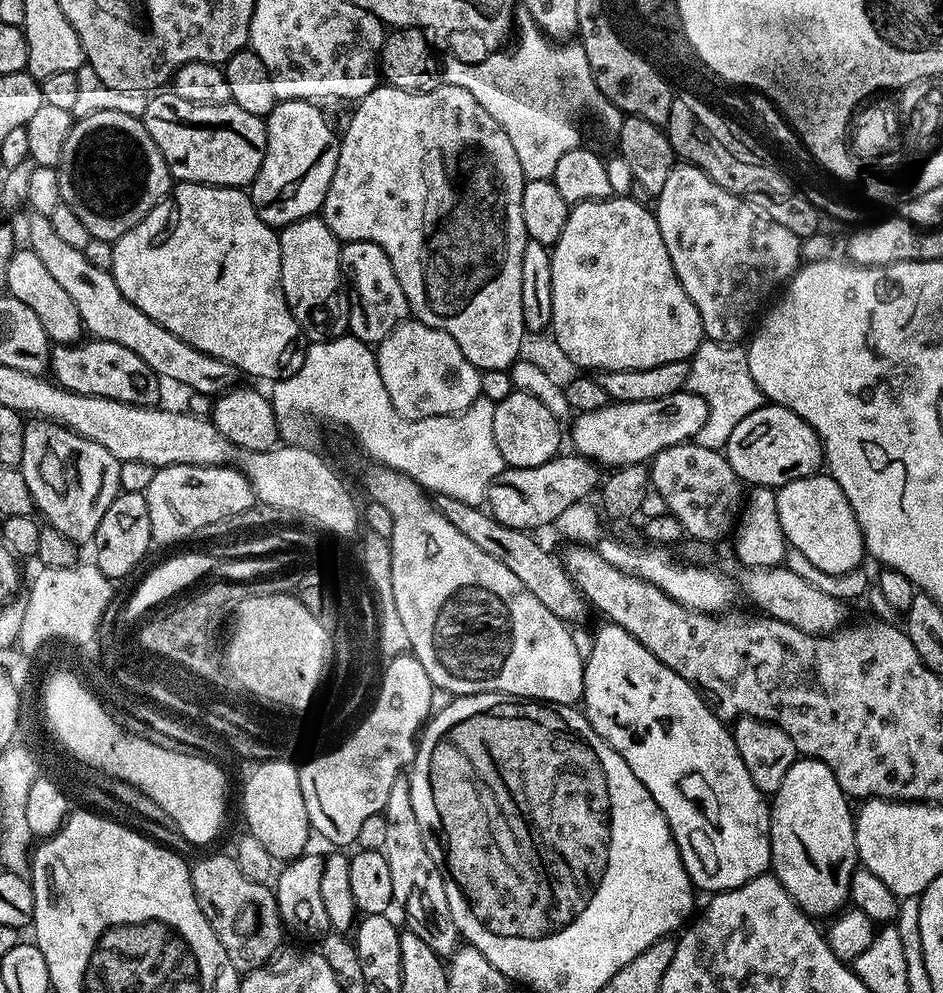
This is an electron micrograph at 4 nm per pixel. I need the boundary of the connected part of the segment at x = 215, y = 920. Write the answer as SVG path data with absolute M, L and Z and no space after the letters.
M231 855L204 856L197 864L191 865L190 871L198 906L202 914L206 914L236 971L247 974L255 968L265 967L271 961L268 959L281 951L280 943L286 937L275 891L268 884L250 882L250 878L238 870Z

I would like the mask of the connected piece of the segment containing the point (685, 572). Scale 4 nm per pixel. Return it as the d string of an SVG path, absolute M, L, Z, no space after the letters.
M609 536L601 538L596 544L596 549L602 558L606 559L606 562L610 563L610 565L617 567L618 570L622 570L623 572L634 574L654 586L658 586L658 590L670 594L670 598L674 598L674 602L678 602L687 608L692 608L696 612L707 612L709 614L723 613L725 610L733 607L732 599L738 596L738 588L734 583L733 577L731 580L730 577L723 576L722 573L715 572L712 568L703 568L700 564L683 564L682 561L675 560L675 558L668 553L671 551L668 550L648 550L652 552L645 552L644 549L638 546L620 542L614 538L609 538Z

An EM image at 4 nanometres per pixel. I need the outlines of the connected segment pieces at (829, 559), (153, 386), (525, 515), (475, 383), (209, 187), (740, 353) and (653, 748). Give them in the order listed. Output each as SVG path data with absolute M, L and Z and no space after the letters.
M817 474L786 482L775 489L778 522L782 524L785 541L797 548L819 570L828 575L842 575L861 567L866 560L862 530L858 518L838 482L831 475Z
M85 339L75 344L62 344L50 352L50 376L68 392L83 396L101 396L123 404L155 405L159 398L159 380L154 370L126 346L109 340Z
M557 454L553 460L542 462L542 466L509 468L492 480L486 493L486 508L492 517L508 528L536 530L555 525L558 514L580 501L587 501L602 483L601 465L587 460L585 456Z
M409 318L399 324L392 333L375 349L378 362L378 374L382 374L382 382L386 386L386 394L390 394L390 402L394 402L394 410L402 414L402 418L421 420L435 416L457 416L465 412L474 401L481 399L480 373L458 350L458 342L437 328L426 326L421 320Z
M177 183L171 189L170 198L161 200L158 206L154 206L154 210L150 210L150 214L146 214L146 218L142 218L142 222L138 222L138 226L134 226L126 234L122 234L122 238L115 240L112 249L114 266L111 274L116 280L118 290L122 290L126 299L134 306L138 306L142 314L154 318L154 322L170 330L170 334L182 338L182 342L194 346L199 352L205 352L233 364L243 375L245 372L248 376L261 376L264 380L272 380L271 382L287 380L304 365L306 356L302 351L302 344L300 348L302 333L294 314L288 309L280 285L280 238L277 229L262 222L262 218L258 218L258 210L252 205L251 195L244 188L217 188L215 184Z
M705 339L690 357L686 388L698 394L698 398L702 398L708 407L706 422L702 422L702 430L698 430L694 443L717 450L723 449L730 434L734 434L734 426L738 426L746 414L754 414L754 410L766 403L762 390L758 390L758 382L754 382L750 374L747 351L734 344L719 344L709 339Z
M604 622L604 625L597 630L596 637L592 640L592 649L589 652L587 649L584 662L582 708L592 729L610 745L615 755L619 756L625 766L628 767L628 771L634 774L634 778L638 782L642 782L642 786L646 786L646 790L650 790L654 802L658 802L662 814L668 819L672 837L688 871L688 877L691 878L697 889L705 888L708 894L725 892L765 875L771 869L772 839L768 837L770 804L765 793L760 792L758 786L754 786L754 778L750 778L750 770L746 770L746 762L742 762L742 754L738 754L738 746L734 742L729 725L716 717L715 711L708 707L703 695L697 692L691 682L678 674L674 674L674 670L670 670L670 666L658 662L658 658L654 658L654 654L650 654L650 650L646 650L646 646L642 646L638 642L638 638L634 638L626 630L622 630L622 626Z

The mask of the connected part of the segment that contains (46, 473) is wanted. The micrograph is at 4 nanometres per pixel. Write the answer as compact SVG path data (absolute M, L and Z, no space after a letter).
M32 418L25 423L22 458L18 467L26 478L26 486L30 486L30 494L34 498L39 515L66 538L77 542L91 541L95 537L98 522L102 522L102 514L110 510L110 502L114 502L114 498L121 493L118 482L120 461L114 458L114 454L110 454L106 446L98 446L98 442L90 442L77 432L55 424L53 420Z

